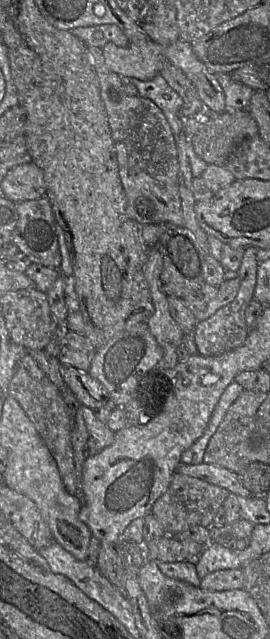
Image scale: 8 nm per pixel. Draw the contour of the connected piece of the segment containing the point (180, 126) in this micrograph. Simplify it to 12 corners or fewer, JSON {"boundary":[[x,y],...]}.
{"boundary":[[161,75],[147,81],[124,76],[139,97],[161,109],[174,136],[184,134],[184,101]]}

